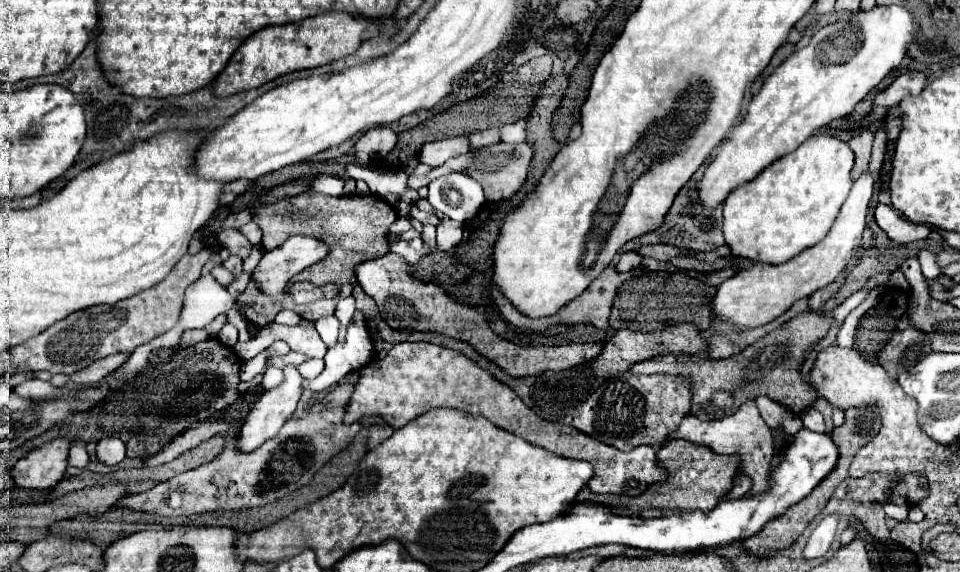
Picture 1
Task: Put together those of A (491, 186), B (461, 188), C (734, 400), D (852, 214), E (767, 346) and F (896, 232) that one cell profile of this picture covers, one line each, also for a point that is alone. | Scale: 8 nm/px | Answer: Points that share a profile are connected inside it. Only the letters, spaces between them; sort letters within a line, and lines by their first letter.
A
B
C E
D
F

